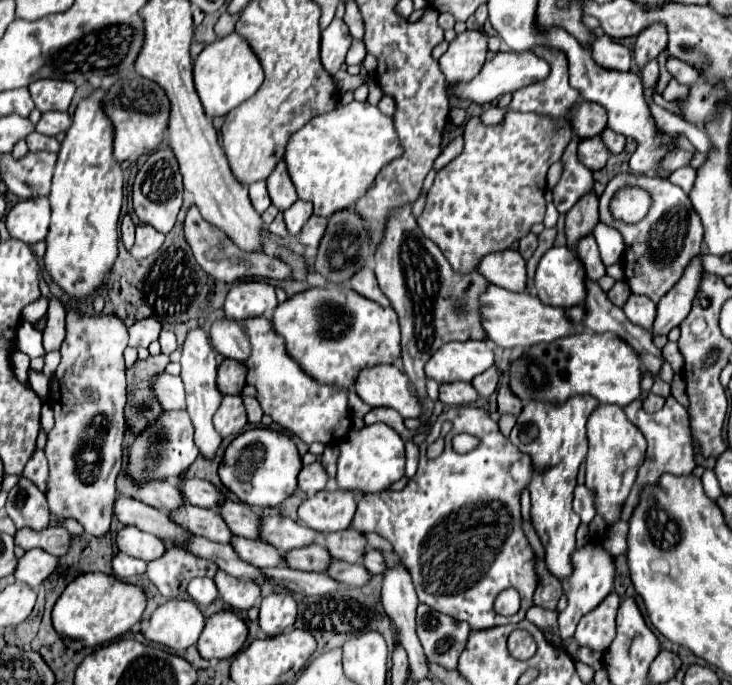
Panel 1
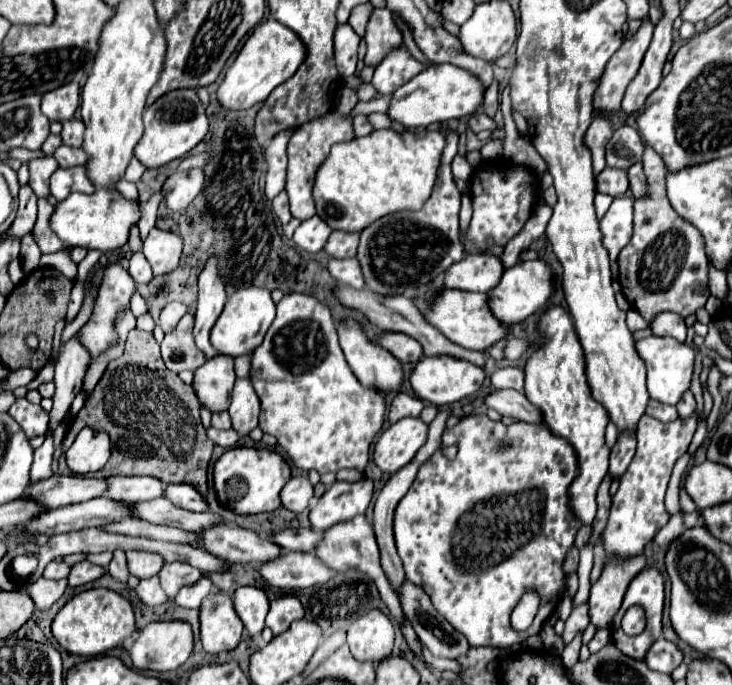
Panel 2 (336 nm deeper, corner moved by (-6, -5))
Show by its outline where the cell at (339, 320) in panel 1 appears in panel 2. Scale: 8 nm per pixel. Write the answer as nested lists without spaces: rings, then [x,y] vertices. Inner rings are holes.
[[[384,333],[382,337],[376,337],[376,343],[388,349],[402,363],[416,363],[424,357],[422,345],[412,341],[412,337],[404,337],[404,333]]]

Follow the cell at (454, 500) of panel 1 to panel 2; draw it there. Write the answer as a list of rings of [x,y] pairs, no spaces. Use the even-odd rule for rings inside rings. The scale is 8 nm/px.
[[[468,415],[464,417],[458,425],[454,425],[452,429],[444,431],[442,437],[442,449],[438,449],[418,471],[416,481],[412,483],[412,489],[408,489],[408,493],[400,499],[400,505],[396,507],[396,515],[394,515],[394,537],[396,537],[396,547],[398,547],[398,555],[404,563],[404,573],[406,579],[412,581],[414,585],[420,585],[430,597],[432,597],[432,605],[436,605],[436,609],[440,609],[440,615],[446,617],[446,621],[458,629],[472,647],[480,647],[480,645],[492,645],[498,649],[506,649],[512,645],[518,645],[522,641],[526,641],[532,635],[538,635],[544,621],[556,611],[558,607],[558,593],[566,587],[566,575],[564,575],[564,557],[566,553],[572,549],[574,545],[574,537],[578,533],[580,519],[572,517],[572,509],[568,509],[568,485],[572,485],[572,481],[578,477],[578,457],[574,447],[554,435],[546,425],[530,425],[530,423],[512,423],[512,425],[502,425],[500,421],[490,421],[488,415]],[[448,445],[456,445],[458,453],[454,459],[448,459],[442,449]],[[534,589],[540,597],[540,607],[538,607],[538,615],[534,619],[534,631],[514,631],[508,623],[512,609],[518,605],[520,597],[528,591]]]

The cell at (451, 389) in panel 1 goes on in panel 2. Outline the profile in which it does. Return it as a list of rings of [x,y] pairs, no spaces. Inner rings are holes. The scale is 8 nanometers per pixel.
[[[514,389],[490,393],[486,397],[486,407],[492,407],[500,415],[508,415],[508,417],[514,417],[524,423],[544,423],[542,413],[526,399],[524,393],[514,391]]]

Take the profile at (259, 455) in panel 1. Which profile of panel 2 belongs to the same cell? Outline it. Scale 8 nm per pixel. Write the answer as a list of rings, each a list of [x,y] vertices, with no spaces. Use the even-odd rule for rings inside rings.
[[[234,447],[214,463],[214,489],[222,507],[238,515],[254,515],[280,507],[280,491],[290,479],[288,463],[264,447]]]

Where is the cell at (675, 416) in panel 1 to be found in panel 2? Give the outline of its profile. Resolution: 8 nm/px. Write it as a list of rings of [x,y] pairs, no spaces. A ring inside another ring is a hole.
[[[644,415],[638,425],[638,449],[628,465],[626,473],[620,479],[618,493],[612,497],[612,509],[608,525],[604,529],[604,547],[606,561],[614,555],[620,559],[634,557],[642,553],[644,545],[654,539],[654,535],[668,523],[670,515],[664,509],[664,493],[672,475],[672,467],[682,457],[692,441],[696,431],[696,415],[688,419],[676,419],[672,423],[662,423],[654,417]]]

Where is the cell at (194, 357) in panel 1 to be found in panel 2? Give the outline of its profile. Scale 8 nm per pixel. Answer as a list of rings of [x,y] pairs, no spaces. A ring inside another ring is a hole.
[[[210,257],[198,277],[198,309],[194,325],[196,345],[206,353],[208,359],[216,355],[216,349],[210,343],[210,329],[220,317],[224,303],[226,303],[226,283],[218,271],[216,257]]]

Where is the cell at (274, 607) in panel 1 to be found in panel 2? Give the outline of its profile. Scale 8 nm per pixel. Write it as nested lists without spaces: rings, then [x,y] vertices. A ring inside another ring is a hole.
[[[284,595],[278,597],[270,603],[270,611],[266,617],[266,625],[272,629],[274,635],[284,633],[292,621],[304,617],[304,607],[294,595]]]

